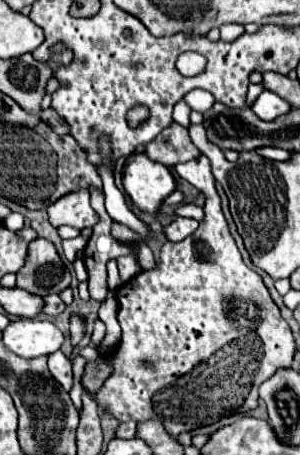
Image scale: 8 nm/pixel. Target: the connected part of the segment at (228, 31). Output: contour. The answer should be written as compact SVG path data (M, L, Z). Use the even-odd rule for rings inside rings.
M230 23L230 25L222 25L220 27L220 39L222 41L234 41L244 33L244 25L240 23Z

